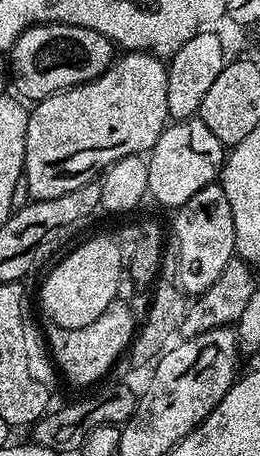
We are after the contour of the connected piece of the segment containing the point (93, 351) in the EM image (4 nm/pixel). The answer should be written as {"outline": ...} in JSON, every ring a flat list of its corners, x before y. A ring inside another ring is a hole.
{"outline":[[113,303,86,327,62,327,51,323,45,324,42,337,46,342,47,356,52,356,56,369,72,385,92,385,100,381,116,365,120,356,125,356,131,346,138,328,138,317,135,317,126,306],[44,333,44,334,43,334]]}

